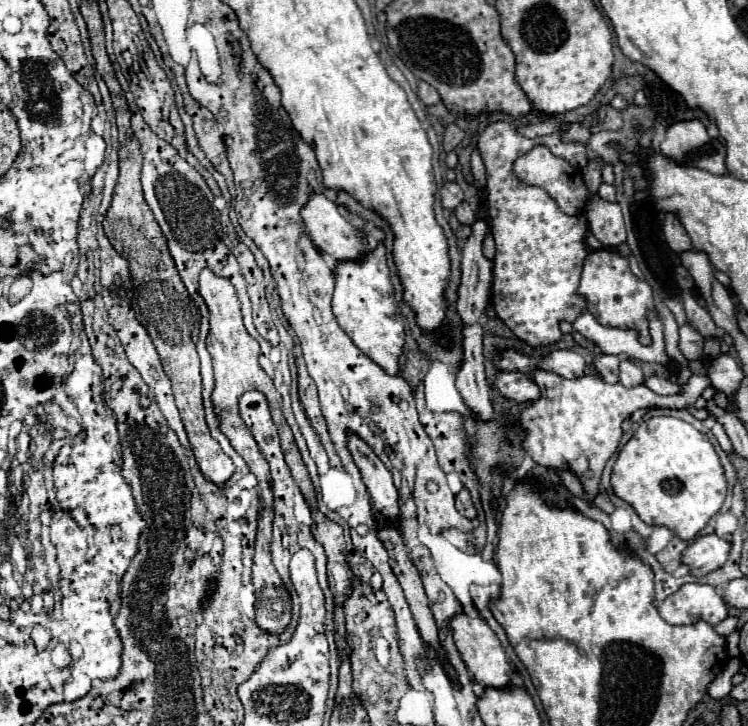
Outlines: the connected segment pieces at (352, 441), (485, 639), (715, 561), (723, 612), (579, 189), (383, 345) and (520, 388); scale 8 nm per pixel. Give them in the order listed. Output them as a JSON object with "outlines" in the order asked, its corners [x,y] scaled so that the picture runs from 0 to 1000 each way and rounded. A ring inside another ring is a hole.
{"outlines":[[[[471,594],[463,596],[463,613],[473,638],[484,652],[489,674],[497,685],[500,704],[505,704],[508,709],[513,709],[519,718],[527,720],[532,712],[532,676],[524,665],[521,649],[500,627],[497,616],[487,605],[481,605],[476,596]]],[[[612,844],[602,853],[602,866],[607,875],[610,894],[618,902],[618,910],[623,913],[626,924],[634,930],[634,935],[647,946],[674,946],[682,941],[682,916],[676,910],[676,902],[668,891],[668,883],[663,872],[650,861],[644,850],[626,850],[623,844]]],[[[955,734],[941,737],[917,753],[917,759],[912,762],[912,778],[922,781],[922,792],[941,795],[968,778],[968,773],[973,770],[973,759],[973,745],[963,742]]],[[[917,803],[901,820],[882,828],[882,850],[896,861],[925,861],[930,855],[944,855],[947,861],[960,861],[973,850],[973,833],[949,806]]],[[[714,202],[709,211],[693,216],[693,219],[687,222],[687,241],[690,241],[701,255],[727,260],[727,263],[743,277],[743,282],[749,285],[749,291],[757,293],[757,296],[773,296],[773,293],[778,291],[778,285],[783,282],[786,263],[783,263],[783,258],[781,258],[781,249],[778,249],[775,236],[773,236],[770,230],[759,227],[757,222],[738,216],[738,211],[735,211],[733,202]]],[[[505,335],[500,346],[489,348],[479,360],[452,360],[449,373],[447,373],[447,390],[449,395],[447,395],[447,409],[444,409],[444,428],[457,456],[473,470],[473,475],[479,475],[479,481],[484,481],[516,514],[521,517],[532,514],[532,489],[537,486],[537,475],[540,475],[540,437],[527,412],[527,395],[521,384],[521,371],[516,365],[513,335]]],[[[666,514],[660,522],[660,536],[668,541],[668,547],[690,555],[717,552],[722,547],[719,530],[701,514]]]]}

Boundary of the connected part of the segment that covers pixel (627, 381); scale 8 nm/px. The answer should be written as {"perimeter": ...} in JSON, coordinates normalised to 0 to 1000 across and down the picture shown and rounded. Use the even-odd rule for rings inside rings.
{"perimeter":[[[834,494],[829,500],[829,528],[837,533],[850,533],[858,530],[858,525],[861,525],[858,508],[845,494]]]}

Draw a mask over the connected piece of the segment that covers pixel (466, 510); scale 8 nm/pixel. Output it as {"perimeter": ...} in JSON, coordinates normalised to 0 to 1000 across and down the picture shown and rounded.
{"perimeter":[[[620,671],[612,682],[610,682],[610,701],[626,712],[626,715],[634,715],[636,712],[636,701],[631,696],[631,685],[628,685],[628,676]]]}

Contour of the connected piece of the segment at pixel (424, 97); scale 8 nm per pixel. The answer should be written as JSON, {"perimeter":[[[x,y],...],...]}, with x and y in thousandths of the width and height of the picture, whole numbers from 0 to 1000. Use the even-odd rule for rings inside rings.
{"perimeter":[[[561,112],[561,114],[559,114],[559,136],[561,136],[567,145],[583,145],[583,142],[588,139],[588,131],[586,131],[586,125],[583,125],[578,117]]]}

